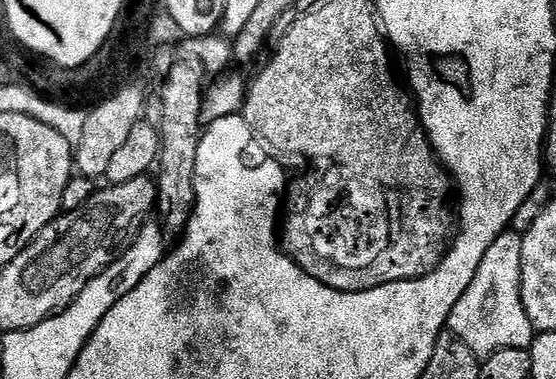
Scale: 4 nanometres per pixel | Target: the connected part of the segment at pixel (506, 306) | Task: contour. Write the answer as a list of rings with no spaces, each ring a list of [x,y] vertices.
[[[507,230],[488,246],[488,254],[484,254],[472,286],[464,290],[450,315],[449,331],[455,332],[460,342],[479,358],[496,354],[496,350],[530,348],[536,339],[522,301],[522,237]]]

